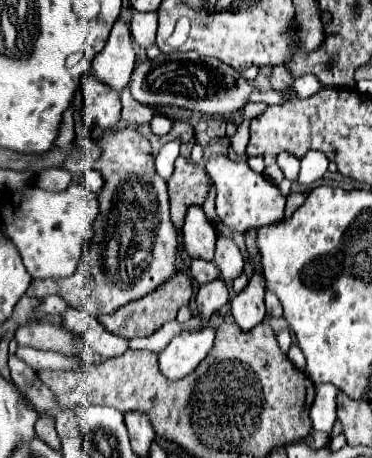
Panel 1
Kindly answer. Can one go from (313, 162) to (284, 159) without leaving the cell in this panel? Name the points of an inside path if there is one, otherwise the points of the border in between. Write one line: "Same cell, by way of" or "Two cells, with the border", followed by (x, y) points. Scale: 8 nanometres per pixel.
Two cells, with the border (295, 179), (298, 176), (300, 170), (301, 160)

